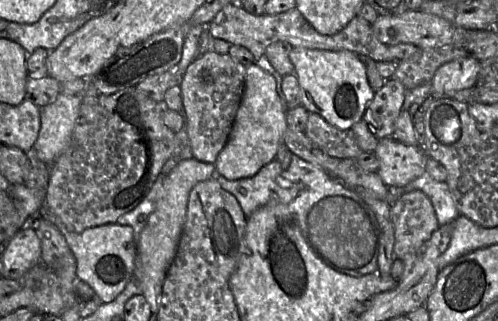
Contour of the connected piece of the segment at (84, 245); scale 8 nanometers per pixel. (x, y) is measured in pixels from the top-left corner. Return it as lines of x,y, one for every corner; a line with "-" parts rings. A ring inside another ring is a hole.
43,205
38,216
50,221
64,236
77,262
76,274
80,280
89,284
99,302
113,301
125,288
135,263
135,244
133,228
130,225
108,223
85,229
80,233
69,231
65,224

